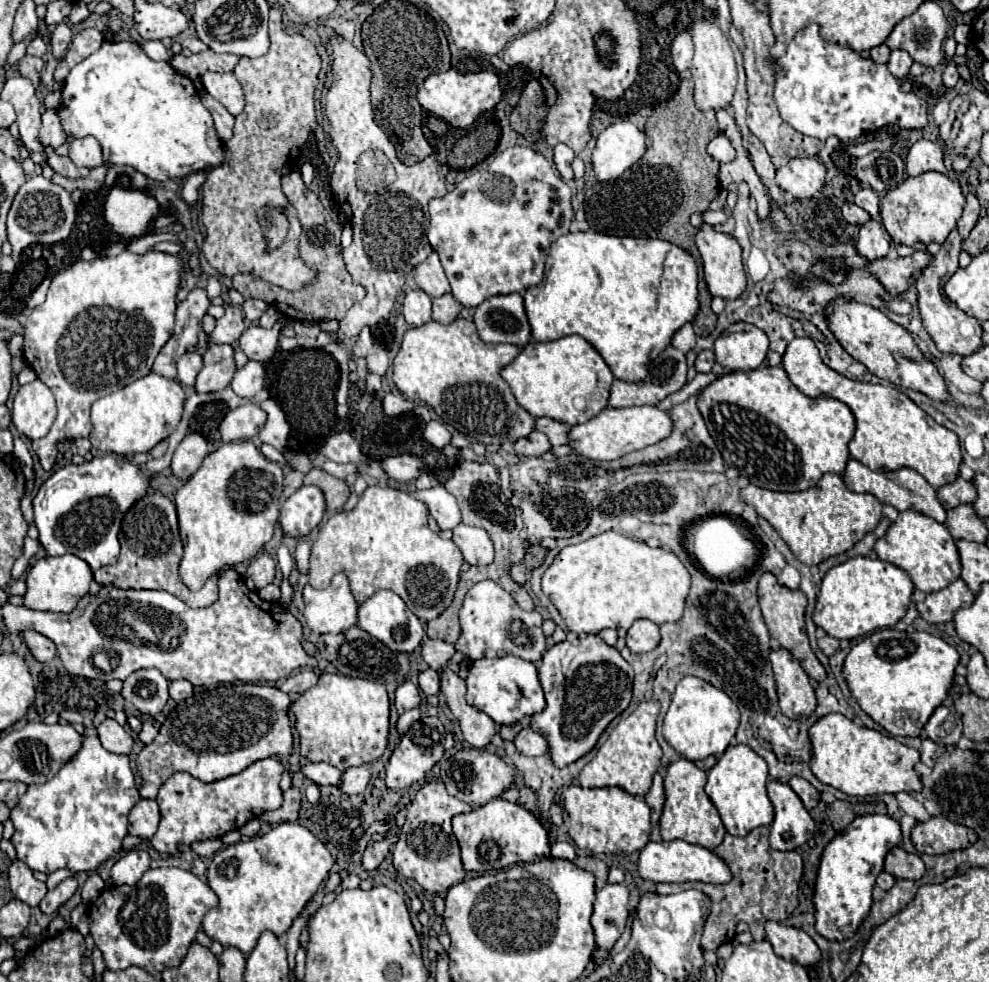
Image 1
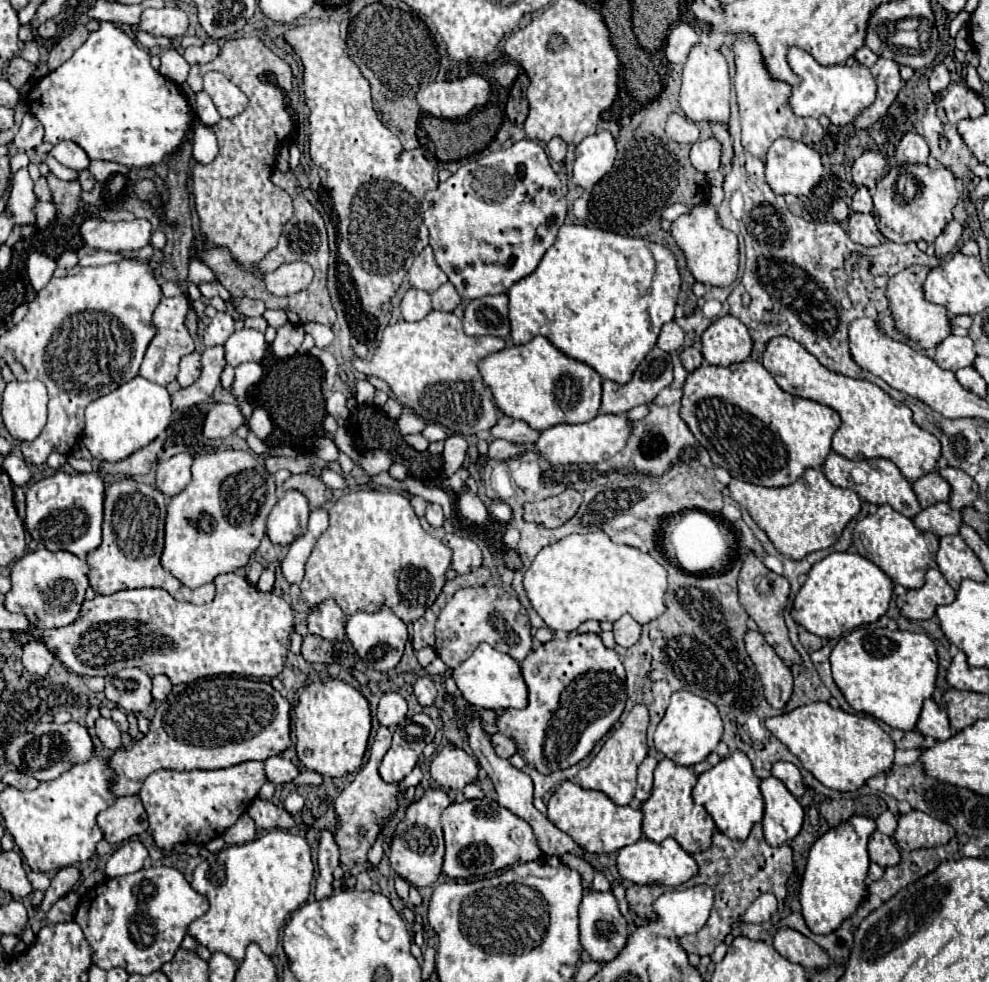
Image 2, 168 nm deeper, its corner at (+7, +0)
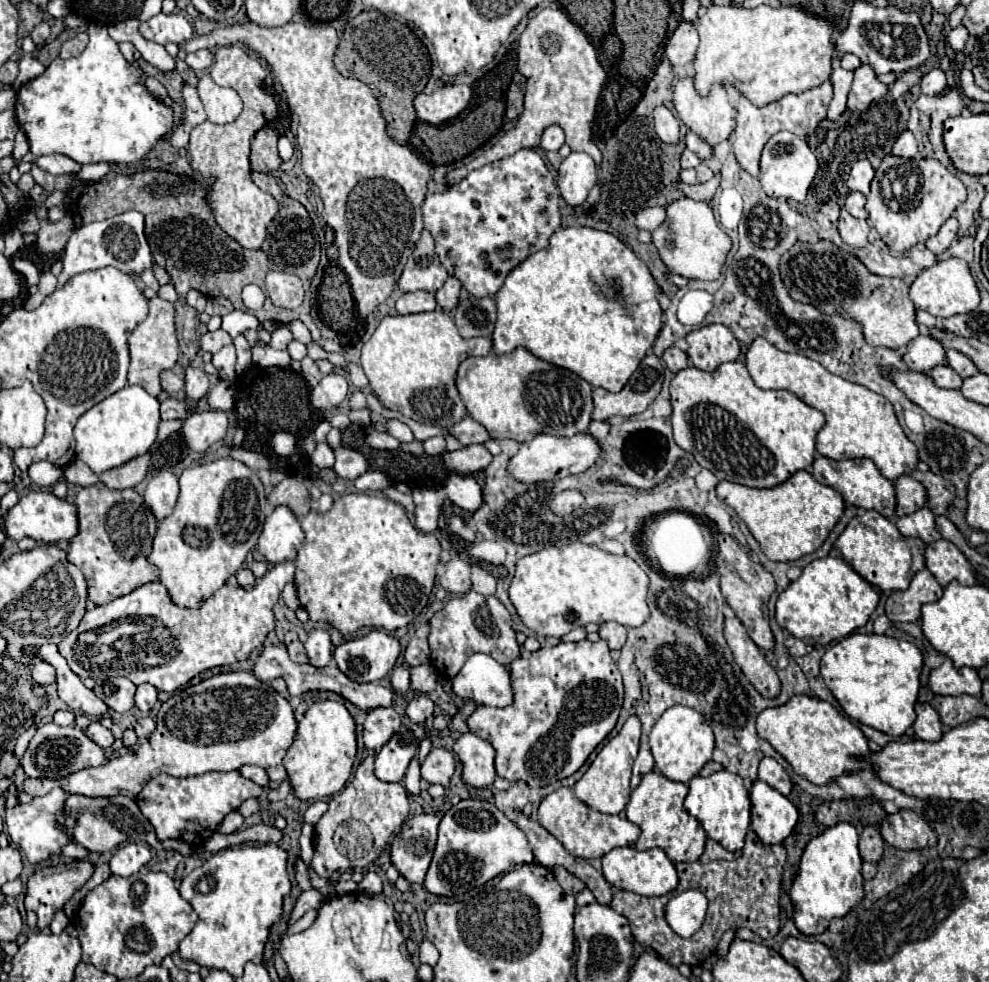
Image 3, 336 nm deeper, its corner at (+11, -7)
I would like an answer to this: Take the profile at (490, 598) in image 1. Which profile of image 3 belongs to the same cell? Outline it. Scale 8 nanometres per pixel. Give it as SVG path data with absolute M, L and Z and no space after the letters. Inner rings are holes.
M467 591L461 597L449 597L445 607L431 617L429 635L431 663L439 675L453 679L471 653L487 653L497 663L509 665L519 657L519 645L515 639L513 617L497 597L485 597L475 591Z

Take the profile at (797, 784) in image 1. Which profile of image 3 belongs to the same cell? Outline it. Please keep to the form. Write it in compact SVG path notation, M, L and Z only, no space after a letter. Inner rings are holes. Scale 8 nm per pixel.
M765 757L759 763L759 779L769 783L773 789L777 789L783 795L789 795L793 789L793 783L791 783L787 771L783 769L783 765L779 765L775 759L769 759L769 757Z

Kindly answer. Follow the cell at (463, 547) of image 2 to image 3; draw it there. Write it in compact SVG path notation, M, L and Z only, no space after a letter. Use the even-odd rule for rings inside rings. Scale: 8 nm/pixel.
M453 555L445 563L445 571L439 577L439 581L447 589L447 593L467 593L471 589L469 573L471 573L471 563L461 555Z

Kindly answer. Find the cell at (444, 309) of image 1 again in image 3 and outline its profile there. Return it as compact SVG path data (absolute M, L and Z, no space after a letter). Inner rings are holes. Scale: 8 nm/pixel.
M449 277L445 281L445 285L435 293L435 301L437 301L439 309L443 309L447 313L453 311L459 301L459 291L461 291L461 283L455 277Z

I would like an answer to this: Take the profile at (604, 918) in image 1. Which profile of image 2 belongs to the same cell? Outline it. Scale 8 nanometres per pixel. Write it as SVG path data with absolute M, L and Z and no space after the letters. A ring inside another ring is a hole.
M587 892L583 896L579 906L579 938L581 938L581 946L587 950L591 960L599 964L613 960L623 950L629 938L629 928L611 892Z

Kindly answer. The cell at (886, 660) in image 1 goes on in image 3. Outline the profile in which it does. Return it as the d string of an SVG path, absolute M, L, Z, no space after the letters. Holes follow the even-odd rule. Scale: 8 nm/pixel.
M853 633L835 643L821 659L821 675L843 711L851 719L893 737L903 735L915 721L913 707L921 687L921 669L923 655L913 643L875 633Z

